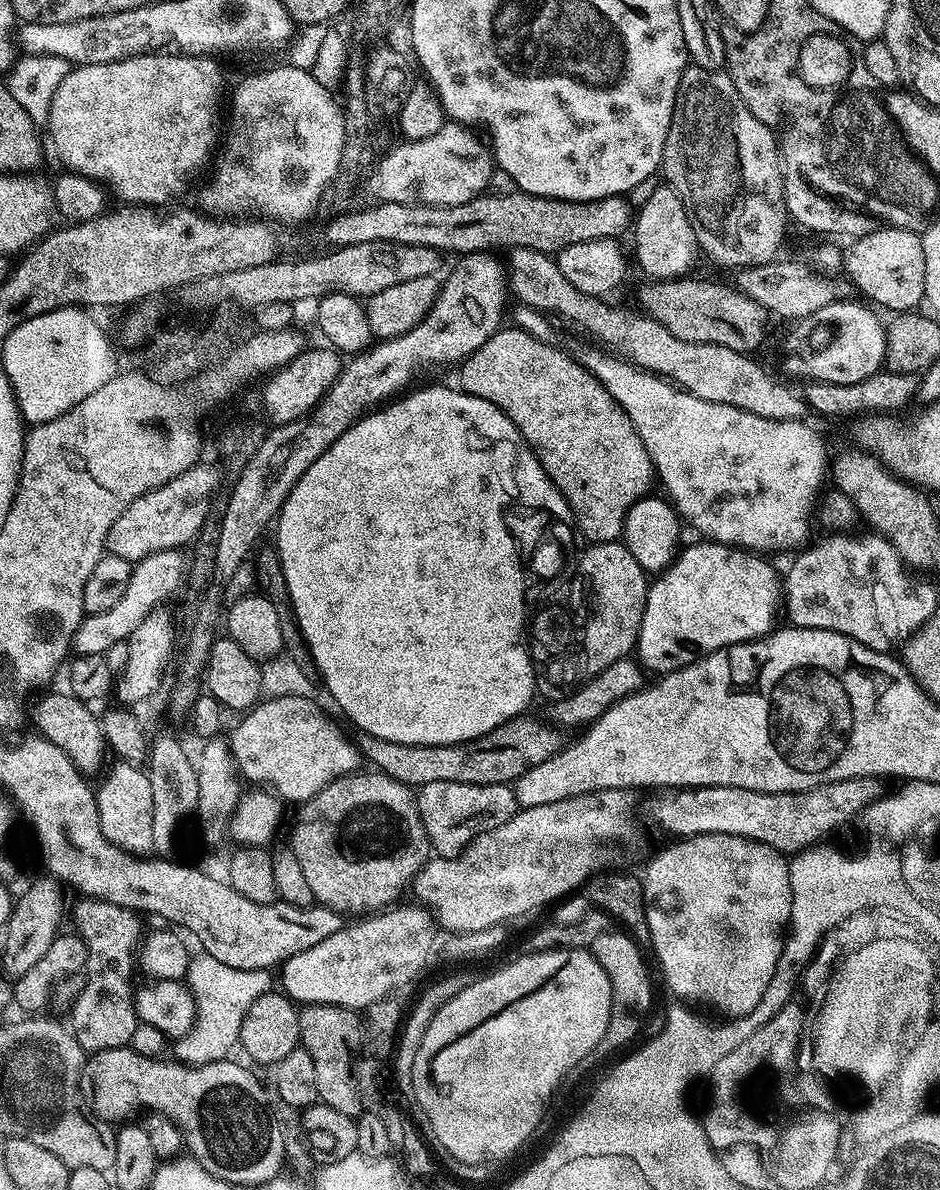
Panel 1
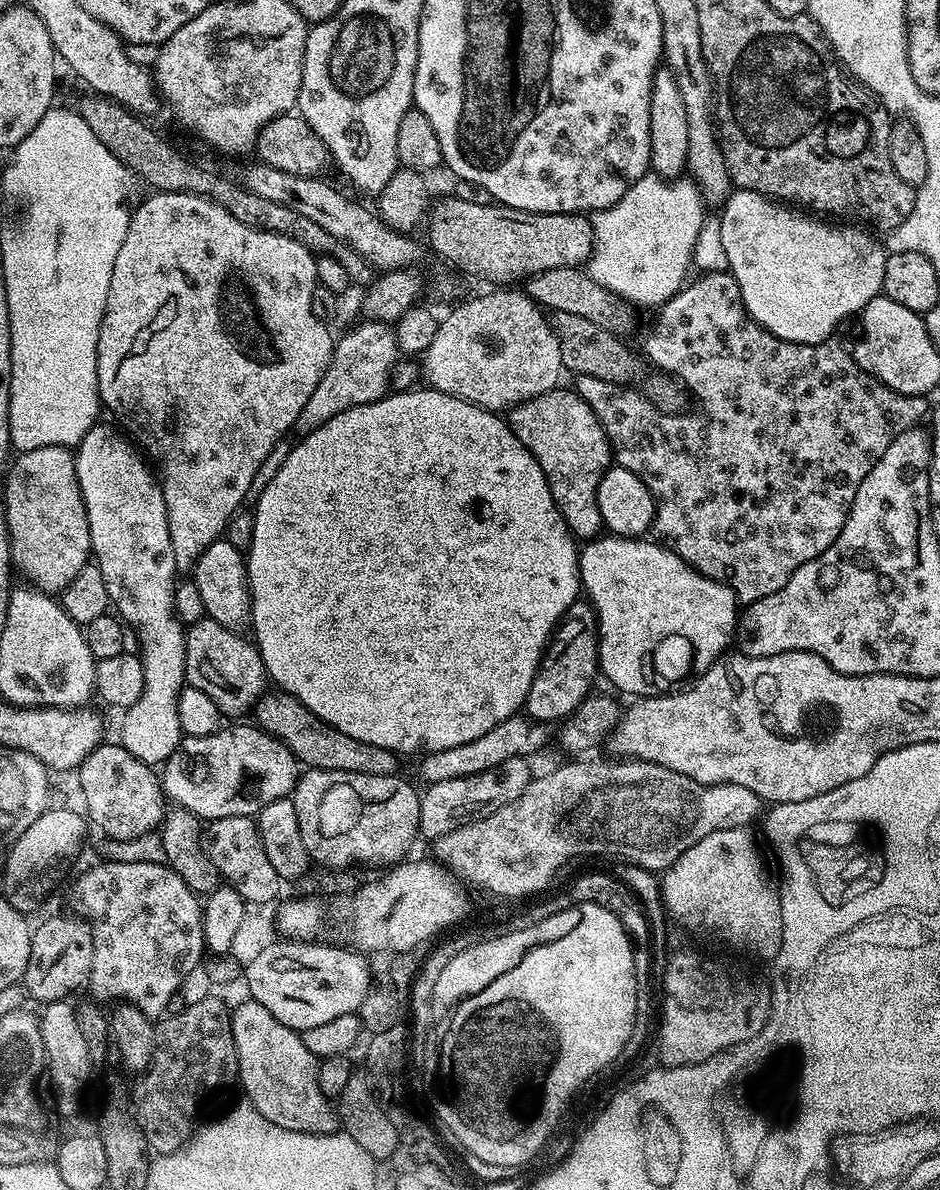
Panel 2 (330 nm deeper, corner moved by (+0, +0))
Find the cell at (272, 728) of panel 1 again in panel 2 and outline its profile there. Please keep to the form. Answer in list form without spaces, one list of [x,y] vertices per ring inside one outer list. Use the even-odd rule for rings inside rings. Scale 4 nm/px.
[[[236,722],[233,728],[228,726],[221,727],[220,731],[210,734],[209,736],[184,736],[182,746],[177,749],[175,753],[168,760],[165,760],[162,764],[162,787],[164,790],[165,797],[173,805],[185,808],[199,816],[201,821],[211,822],[218,818],[230,818],[231,816],[251,816],[255,817],[259,814],[264,807],[270,802],[275,800],[282,800],[291,797],[292,790],[296,786],[297,780],[302,775],[301,765],[298,763],[297,758],[293,752],[289,752],[284,741],[279,736],[272,736],[269,732],[264,732],[255,723],[249,722],[249,724],[240,724],[244,722]]]

